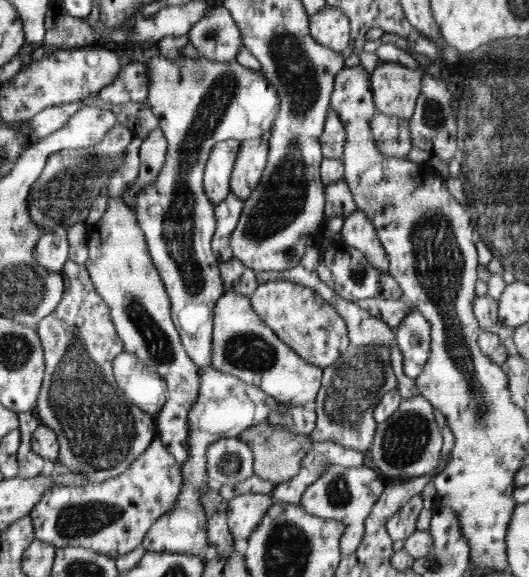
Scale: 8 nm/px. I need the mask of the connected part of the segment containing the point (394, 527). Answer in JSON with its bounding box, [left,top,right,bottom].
[384,493,423,542]

